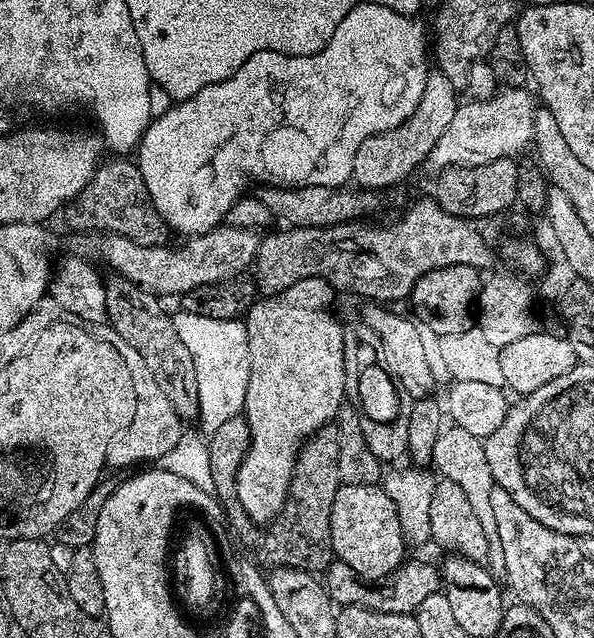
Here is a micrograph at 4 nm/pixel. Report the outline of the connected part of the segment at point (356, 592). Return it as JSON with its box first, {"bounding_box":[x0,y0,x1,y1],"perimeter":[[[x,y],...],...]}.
{"bounding_box":[322,559,442,615],"perimeter":[[[416,559],[401,563],[394,573],[390,573],[385,579],[375,581],[361,581],[350,565],[334,561],[328,570],[323,572],[322,582],[328,589],[328,596],[333,604],[340,607],[365,607],[378,613],[398,613],[399,615],[410,615],[419,609],[426,597],[437,594],[442,587],[442,575],[428,563]]]}

